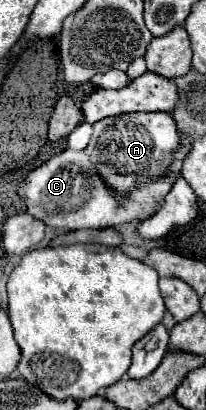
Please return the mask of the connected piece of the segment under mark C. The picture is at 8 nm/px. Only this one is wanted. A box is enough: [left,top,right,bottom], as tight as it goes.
[20,140,190,230]

